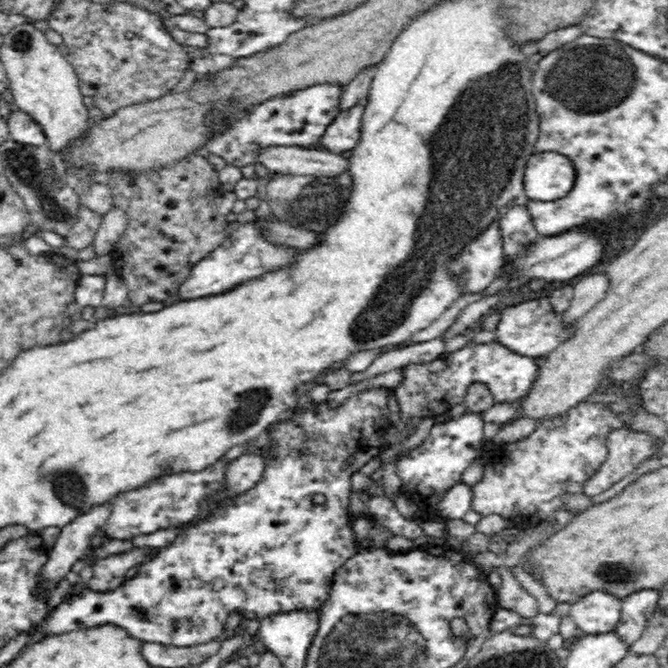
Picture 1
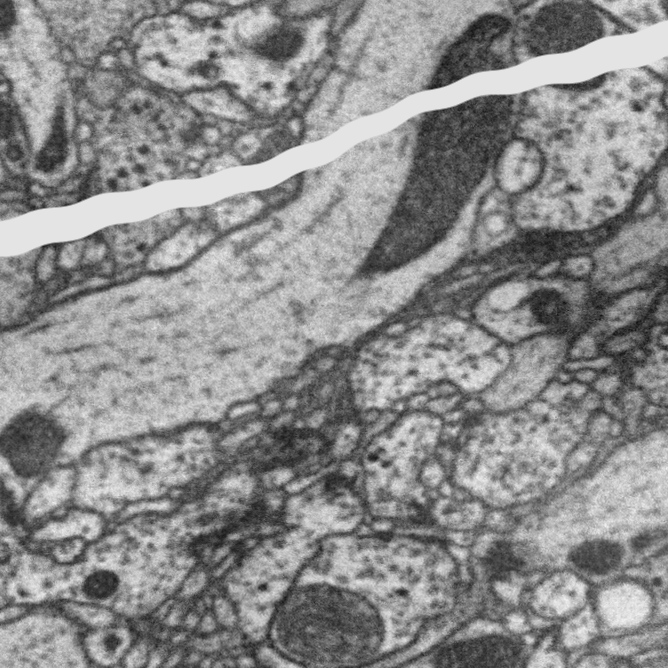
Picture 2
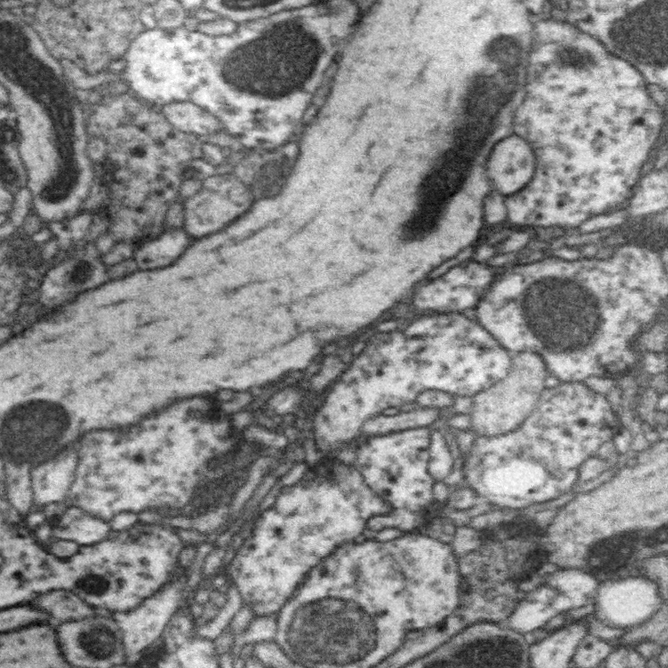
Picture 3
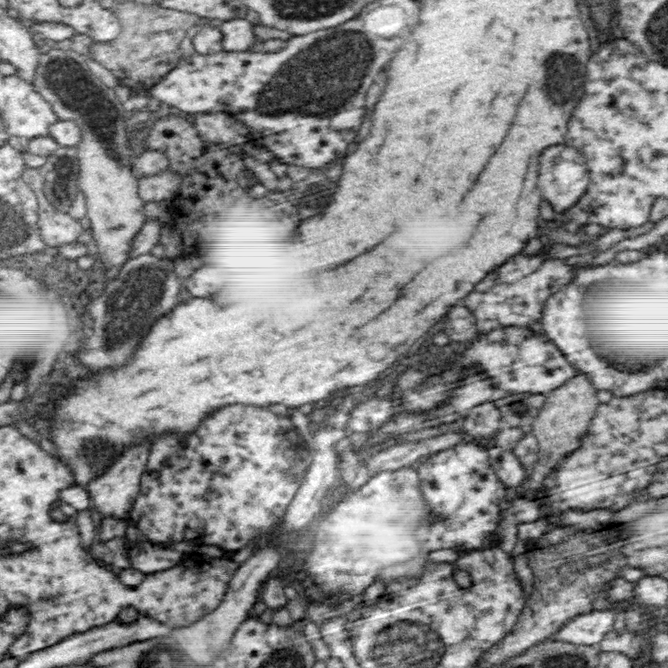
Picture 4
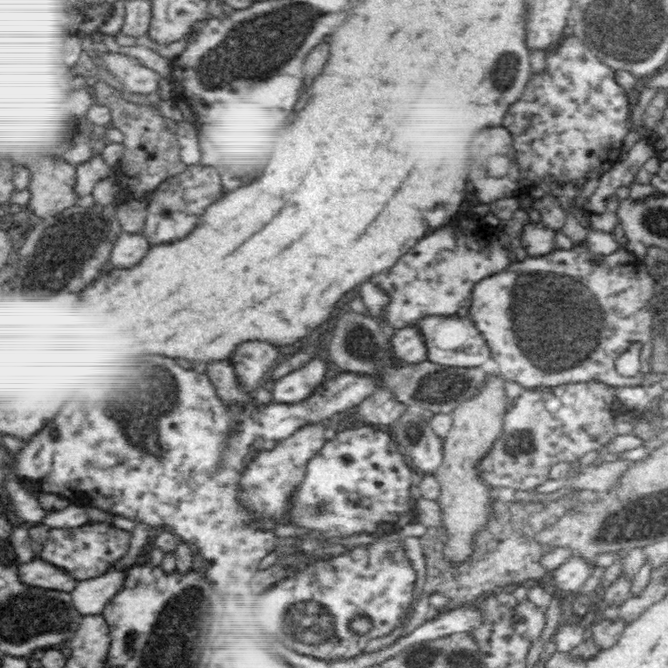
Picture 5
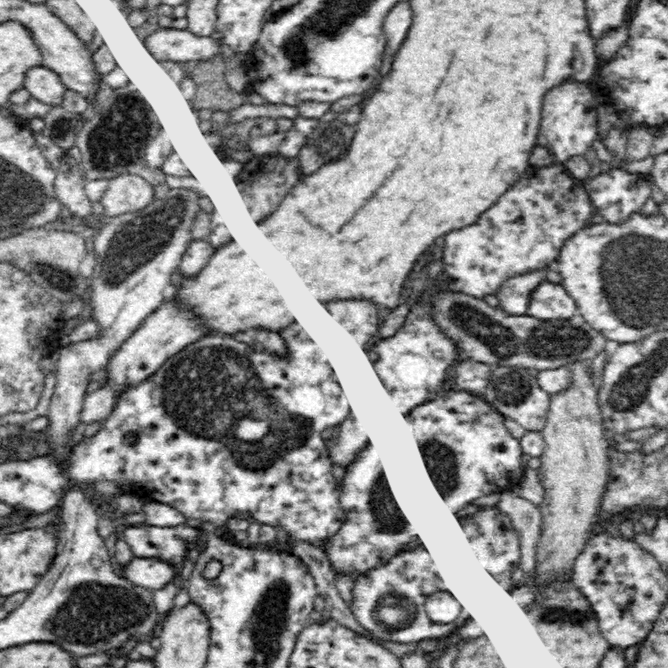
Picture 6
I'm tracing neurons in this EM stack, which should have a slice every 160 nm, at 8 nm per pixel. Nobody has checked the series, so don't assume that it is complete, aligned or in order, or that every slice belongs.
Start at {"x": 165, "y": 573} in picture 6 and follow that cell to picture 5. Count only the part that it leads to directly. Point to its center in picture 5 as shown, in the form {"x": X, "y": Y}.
{"x": 39, "y": 574}

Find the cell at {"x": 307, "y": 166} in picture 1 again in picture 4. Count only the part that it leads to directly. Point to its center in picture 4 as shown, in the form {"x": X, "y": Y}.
{"x": 218, "y": 128}

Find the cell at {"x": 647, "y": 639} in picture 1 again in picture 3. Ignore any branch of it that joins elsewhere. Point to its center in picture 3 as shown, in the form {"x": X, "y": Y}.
{"x": 621, "y": 604}

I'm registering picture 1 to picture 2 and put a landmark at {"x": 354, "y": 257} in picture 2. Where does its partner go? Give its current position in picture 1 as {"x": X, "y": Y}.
{"x": 385, "y": 279}

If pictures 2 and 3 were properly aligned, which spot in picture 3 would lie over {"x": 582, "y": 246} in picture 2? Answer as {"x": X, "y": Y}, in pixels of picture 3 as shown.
{"x": 575, "y": 238}

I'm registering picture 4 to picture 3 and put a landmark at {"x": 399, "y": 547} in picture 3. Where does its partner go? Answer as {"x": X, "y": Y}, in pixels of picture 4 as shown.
{"x": 464, "y": 558}

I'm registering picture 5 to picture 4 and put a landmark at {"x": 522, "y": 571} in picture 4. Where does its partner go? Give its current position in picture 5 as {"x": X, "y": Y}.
{"x": 423, "y": 551}

